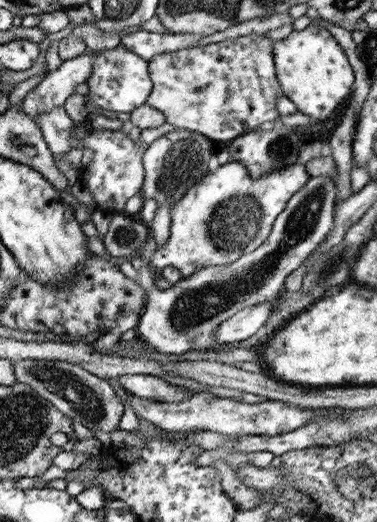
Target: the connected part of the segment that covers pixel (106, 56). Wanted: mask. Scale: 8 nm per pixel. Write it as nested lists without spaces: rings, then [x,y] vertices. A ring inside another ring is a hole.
[[[122,45],[97,52],[92,75],[86,79],[86,83],[90,90],[84,96],[83,108],[87,112],[88,120],[98,115],[100,110],[112,110],[118,113],[134,111],[137,107],[144,106],[149,96],[153,94],[149,60],[142,59],[137,53]]]

